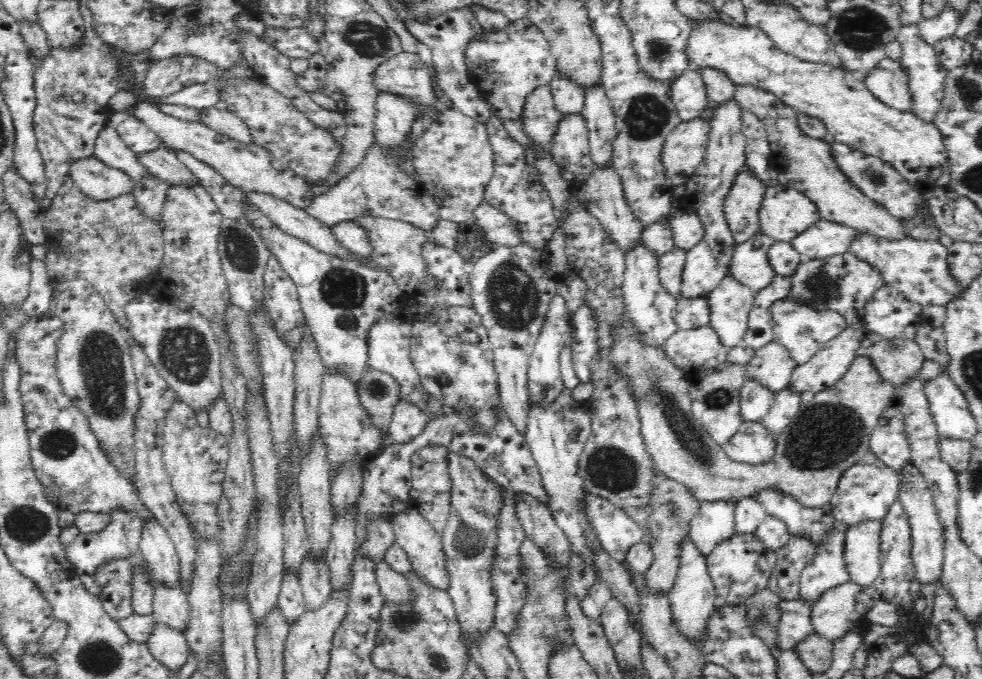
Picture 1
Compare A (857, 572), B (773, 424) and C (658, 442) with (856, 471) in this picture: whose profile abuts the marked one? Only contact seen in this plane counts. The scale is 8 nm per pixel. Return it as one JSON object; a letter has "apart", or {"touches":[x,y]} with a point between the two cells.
{"A":{"touches":[866,519]},"B":"apart","C":{"touches":[842,475]}}

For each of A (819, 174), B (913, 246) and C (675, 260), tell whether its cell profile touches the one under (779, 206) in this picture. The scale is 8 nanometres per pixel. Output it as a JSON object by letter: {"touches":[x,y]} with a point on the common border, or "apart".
{"A":{"touches":[804,195]},"B":"apart","C":"apart"}

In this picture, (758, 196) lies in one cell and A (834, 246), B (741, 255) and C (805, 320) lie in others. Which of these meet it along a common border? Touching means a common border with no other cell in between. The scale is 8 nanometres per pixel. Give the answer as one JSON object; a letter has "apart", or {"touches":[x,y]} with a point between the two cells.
{"A":"apart","B":{"touches":[749,237]},"C":"apart"}

